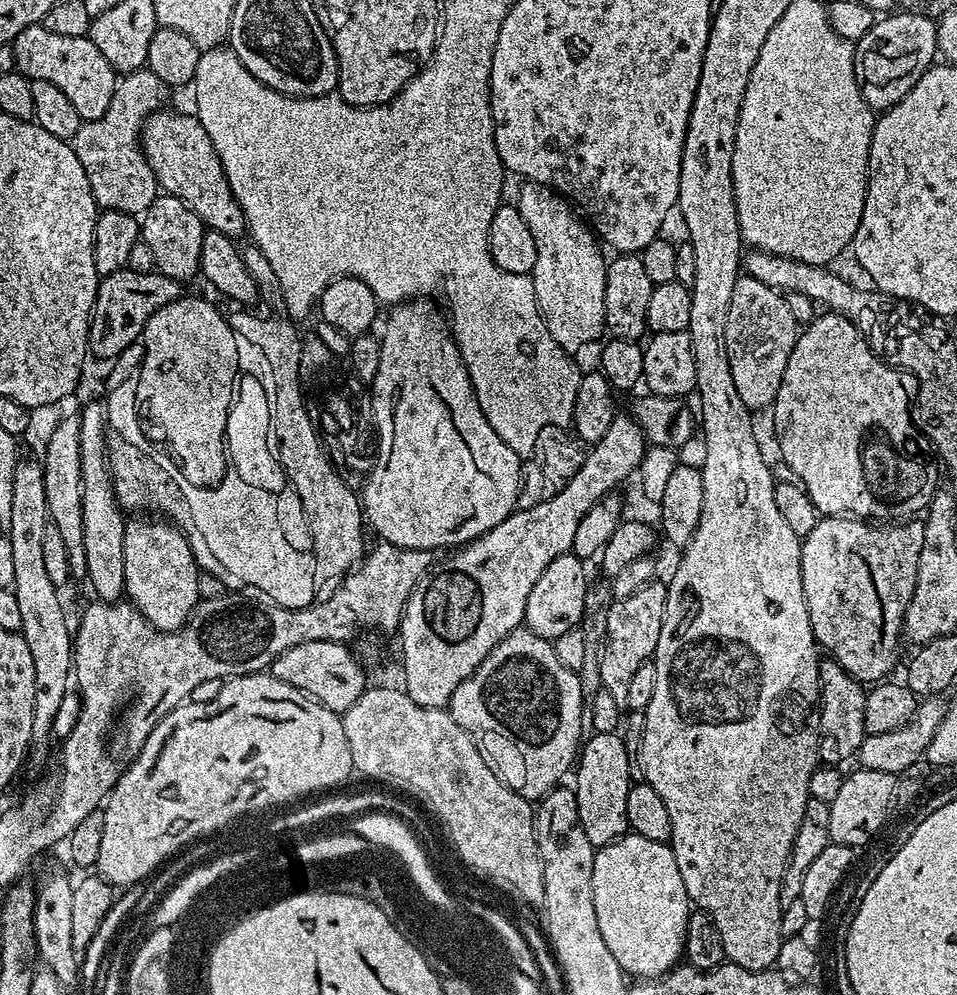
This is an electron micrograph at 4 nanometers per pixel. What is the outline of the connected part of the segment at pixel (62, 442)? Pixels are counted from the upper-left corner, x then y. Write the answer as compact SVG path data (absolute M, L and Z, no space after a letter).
M69 398L63 401L64 417L56 424L56 429L48 436L48 445L44 448L42 463L46 482L46 506L51 527L62 538L70 562L73 577L87 577L86 546L84 545L84 523L82 522L82 498L84 497L84 479L80 469L80 410L81 401Z

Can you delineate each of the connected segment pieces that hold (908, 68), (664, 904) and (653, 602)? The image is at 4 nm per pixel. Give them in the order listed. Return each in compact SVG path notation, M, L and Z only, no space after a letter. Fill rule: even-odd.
M903 10L897 11L897 16L893 14L885 15L873 23L870 30L861 40L855 41L852 49L854 58L854 74L860 87L862 98L873 110L887 110L893 108L899 100L906 98L906 94L922 78L922 74L928 68L931 68L937 59L936 50L936 23L937 21L919 16L913 12Z
M625 834L613 844L607 844L605 848L599 849L594 858L594 878L592 879L594 890L594 914L598 914L598 930L602 932L602 942L606 942L607 949L614 956L614 962L625 974L632 978L660 978L664 973L672 971L681 963L684 956L684 935L688 929L688 918L690 915L690 901L686 894L686 886L682 882L682 874L678 874L678 862L672 853L671 843L650 842L650 838L642 838L635 834Z
M653 582L639 588L624 600L616 600L606 618L606 638L600 650L599 687L605 692L614 694L621 702L626 698L626 690L630 690L630 681L634 678L638 666L649 663L655 657L658 648L658 634L662 630L662 618L666 610L668 597L667 583Z

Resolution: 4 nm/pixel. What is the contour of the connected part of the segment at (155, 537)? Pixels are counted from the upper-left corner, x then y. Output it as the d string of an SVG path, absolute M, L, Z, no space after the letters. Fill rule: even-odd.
M129 519L124 526L124 591L127 599L158 631L176 632L190 619L202 599L201 573L188 539L175 524L151 524L148 521L151 519L140 519L144 520Z

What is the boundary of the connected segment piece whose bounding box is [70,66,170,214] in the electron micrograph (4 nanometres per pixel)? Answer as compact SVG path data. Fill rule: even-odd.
M147 66L121 75L116 82L114 98L110 98L110 106L106 106L106 114L83 121L78 134L72 136L72 149L78 154L78 162L82 162L82 170L86 170L97 209L142 214L155 202L158 195L156 175L140 146L140 130L148 115L157 111L168 95L168 85Z

